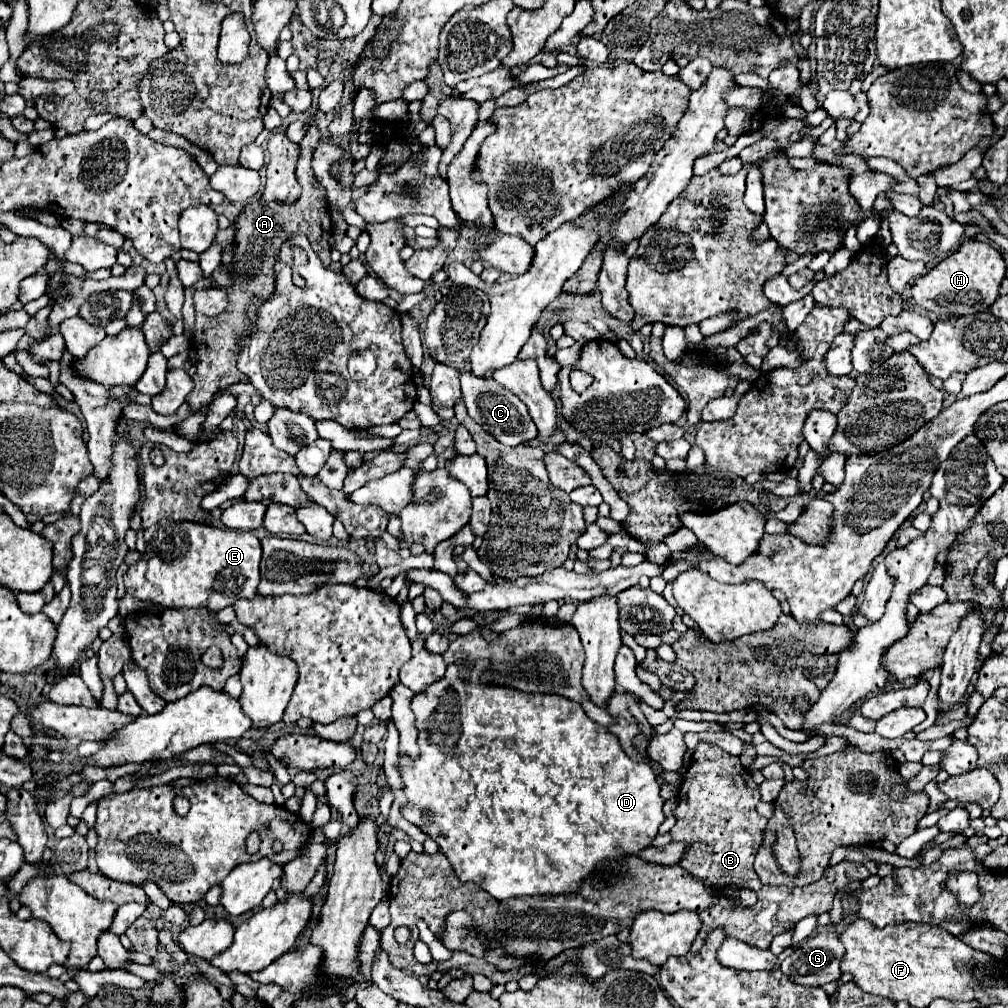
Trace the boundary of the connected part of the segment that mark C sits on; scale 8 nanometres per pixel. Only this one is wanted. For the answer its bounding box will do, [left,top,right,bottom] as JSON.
[460,371,538,447]

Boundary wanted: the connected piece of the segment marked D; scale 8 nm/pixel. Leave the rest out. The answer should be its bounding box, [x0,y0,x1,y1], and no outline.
[398,659,664,899]

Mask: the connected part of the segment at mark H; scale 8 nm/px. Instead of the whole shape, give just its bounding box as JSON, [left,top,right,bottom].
[912,239,1006,317]

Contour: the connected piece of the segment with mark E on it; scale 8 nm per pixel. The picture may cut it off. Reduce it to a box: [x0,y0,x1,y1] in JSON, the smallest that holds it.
[124,519,262,611]

